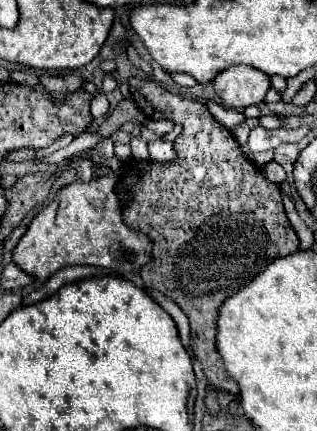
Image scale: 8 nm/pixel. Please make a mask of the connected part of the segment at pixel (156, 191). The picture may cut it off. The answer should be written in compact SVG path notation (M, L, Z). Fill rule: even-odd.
M131 78L129 84L133 100L148 118L169 118L173 122L183 124L181 136L175 138L175 148L179 150L179 158L175 162L141 162L131 158L121 168L121 186L131 194L129 204L123 208L123 220L127 226L149 234L153 242L153 256L151 262L141 270L141 278L147 288L161 290L187 314L191 322L191 348L195 356L203 362L203 372L207 376L209 386L237 394L239 386L227 374L215 344L215 320L219 316L219 306L237 290L247 286L253 280L253 276L267 266L267 258L271 262L277 256L283 256L285 252L291 254L299 250L299 238L285 216L281 188L265 180L261 168L243 156L233 134L209 114L205 104L171 94L161 84L151 80Z

